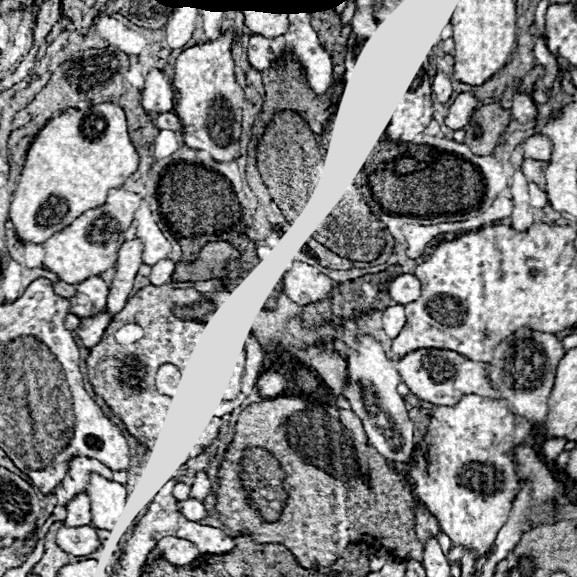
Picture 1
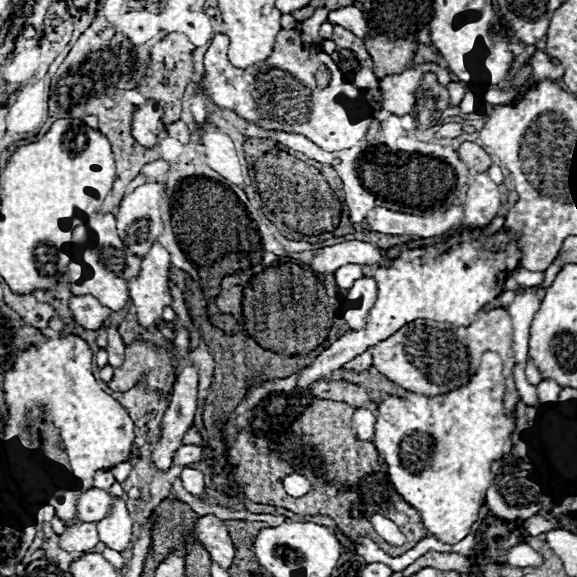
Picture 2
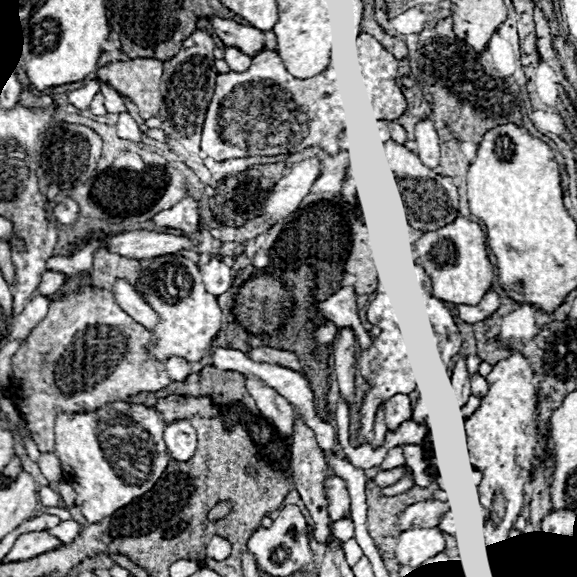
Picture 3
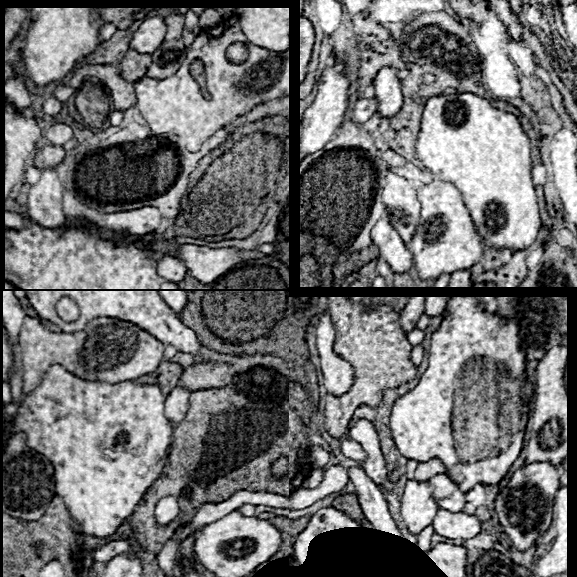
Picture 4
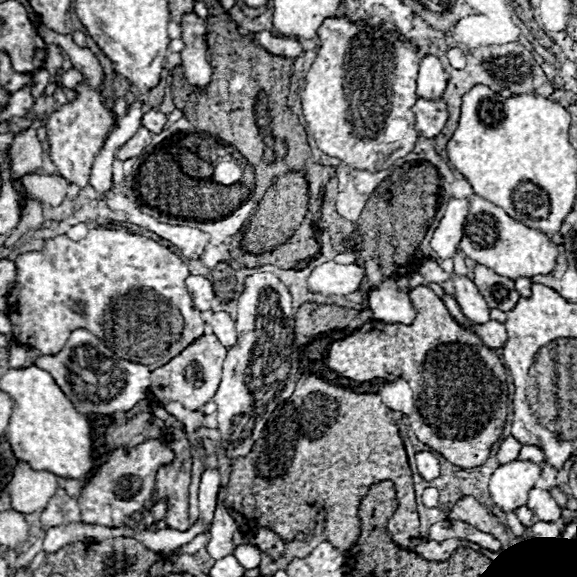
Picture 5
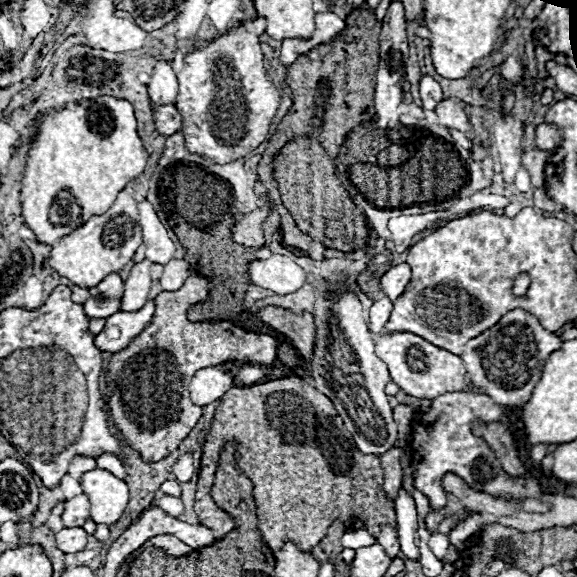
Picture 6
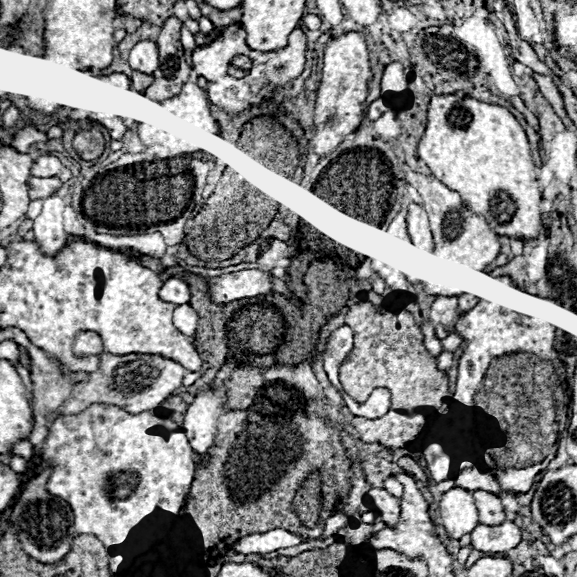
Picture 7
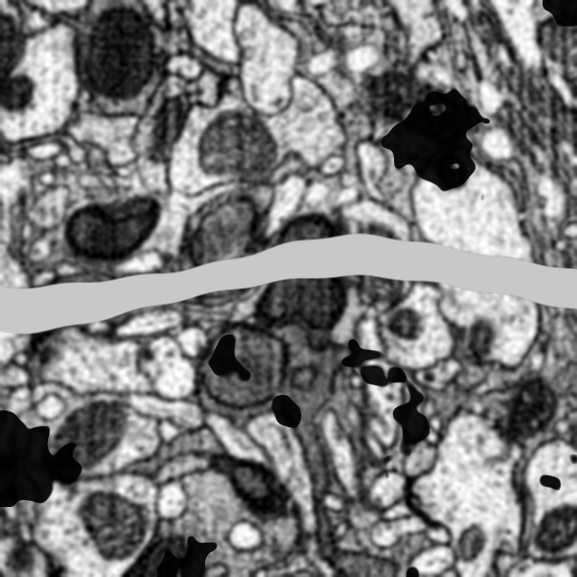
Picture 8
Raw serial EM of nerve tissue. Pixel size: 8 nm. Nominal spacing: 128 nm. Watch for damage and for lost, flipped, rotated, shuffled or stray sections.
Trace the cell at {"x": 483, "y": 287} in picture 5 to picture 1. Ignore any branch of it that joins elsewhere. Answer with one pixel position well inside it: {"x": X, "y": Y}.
{"x": 90, "y": 294}

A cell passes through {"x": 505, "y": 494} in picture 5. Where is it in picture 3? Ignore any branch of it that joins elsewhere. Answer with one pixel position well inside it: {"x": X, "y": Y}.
{"x": 418, "y": 544}

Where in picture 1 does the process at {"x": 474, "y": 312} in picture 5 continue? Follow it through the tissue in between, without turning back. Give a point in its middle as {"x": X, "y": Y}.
{"x": 128, "y": 257}

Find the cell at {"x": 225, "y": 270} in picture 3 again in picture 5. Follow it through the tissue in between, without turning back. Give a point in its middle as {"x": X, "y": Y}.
{"x": 202, "y": 291}

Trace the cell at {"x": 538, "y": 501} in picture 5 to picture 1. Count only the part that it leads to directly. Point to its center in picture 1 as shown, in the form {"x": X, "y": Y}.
{"x": 78, "y": 511}

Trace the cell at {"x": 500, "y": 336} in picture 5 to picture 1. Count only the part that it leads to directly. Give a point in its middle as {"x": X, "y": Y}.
{"x": 90, "y": 330}

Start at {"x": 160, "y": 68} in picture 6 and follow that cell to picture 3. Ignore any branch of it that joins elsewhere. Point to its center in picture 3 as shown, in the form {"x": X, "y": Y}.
{"x": 429, "y": 151}

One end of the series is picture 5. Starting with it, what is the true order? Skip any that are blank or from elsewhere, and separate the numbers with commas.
5, 6, 1, 7, 4, 2, 8, 3

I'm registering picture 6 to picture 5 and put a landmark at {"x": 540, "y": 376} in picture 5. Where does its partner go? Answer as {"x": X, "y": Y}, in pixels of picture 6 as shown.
{"x": 62, "y": 377}

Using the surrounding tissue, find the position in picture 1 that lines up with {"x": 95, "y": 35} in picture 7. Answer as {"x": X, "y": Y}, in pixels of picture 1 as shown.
{"x": 479, "y": 50}

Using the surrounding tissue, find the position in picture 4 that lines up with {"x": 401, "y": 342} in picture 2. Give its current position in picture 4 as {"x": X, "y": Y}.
{"x": 130, "y": 341}

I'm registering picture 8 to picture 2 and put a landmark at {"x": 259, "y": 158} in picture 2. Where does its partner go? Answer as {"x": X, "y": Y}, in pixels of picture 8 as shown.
{"x": 266, "y": 188}

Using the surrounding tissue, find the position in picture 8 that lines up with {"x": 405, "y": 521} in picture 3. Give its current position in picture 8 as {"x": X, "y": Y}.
{"x": 400, "y": 576}

